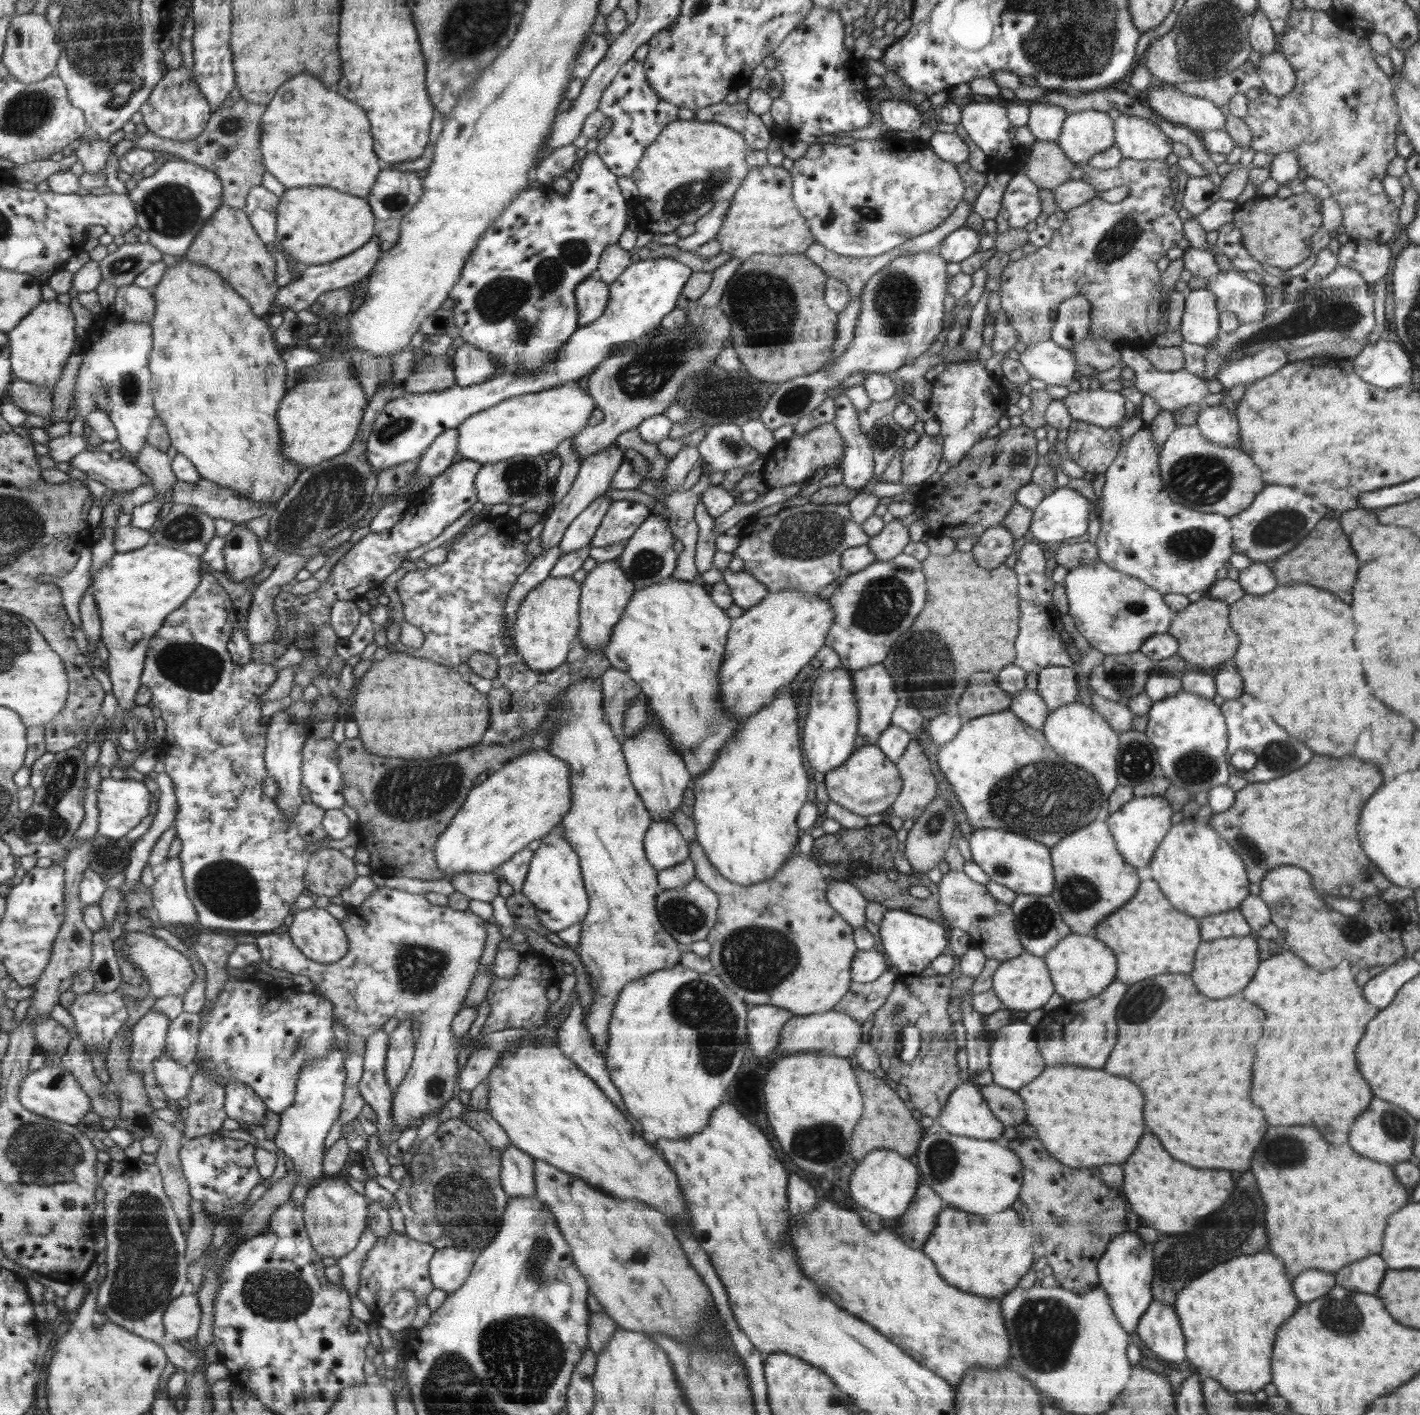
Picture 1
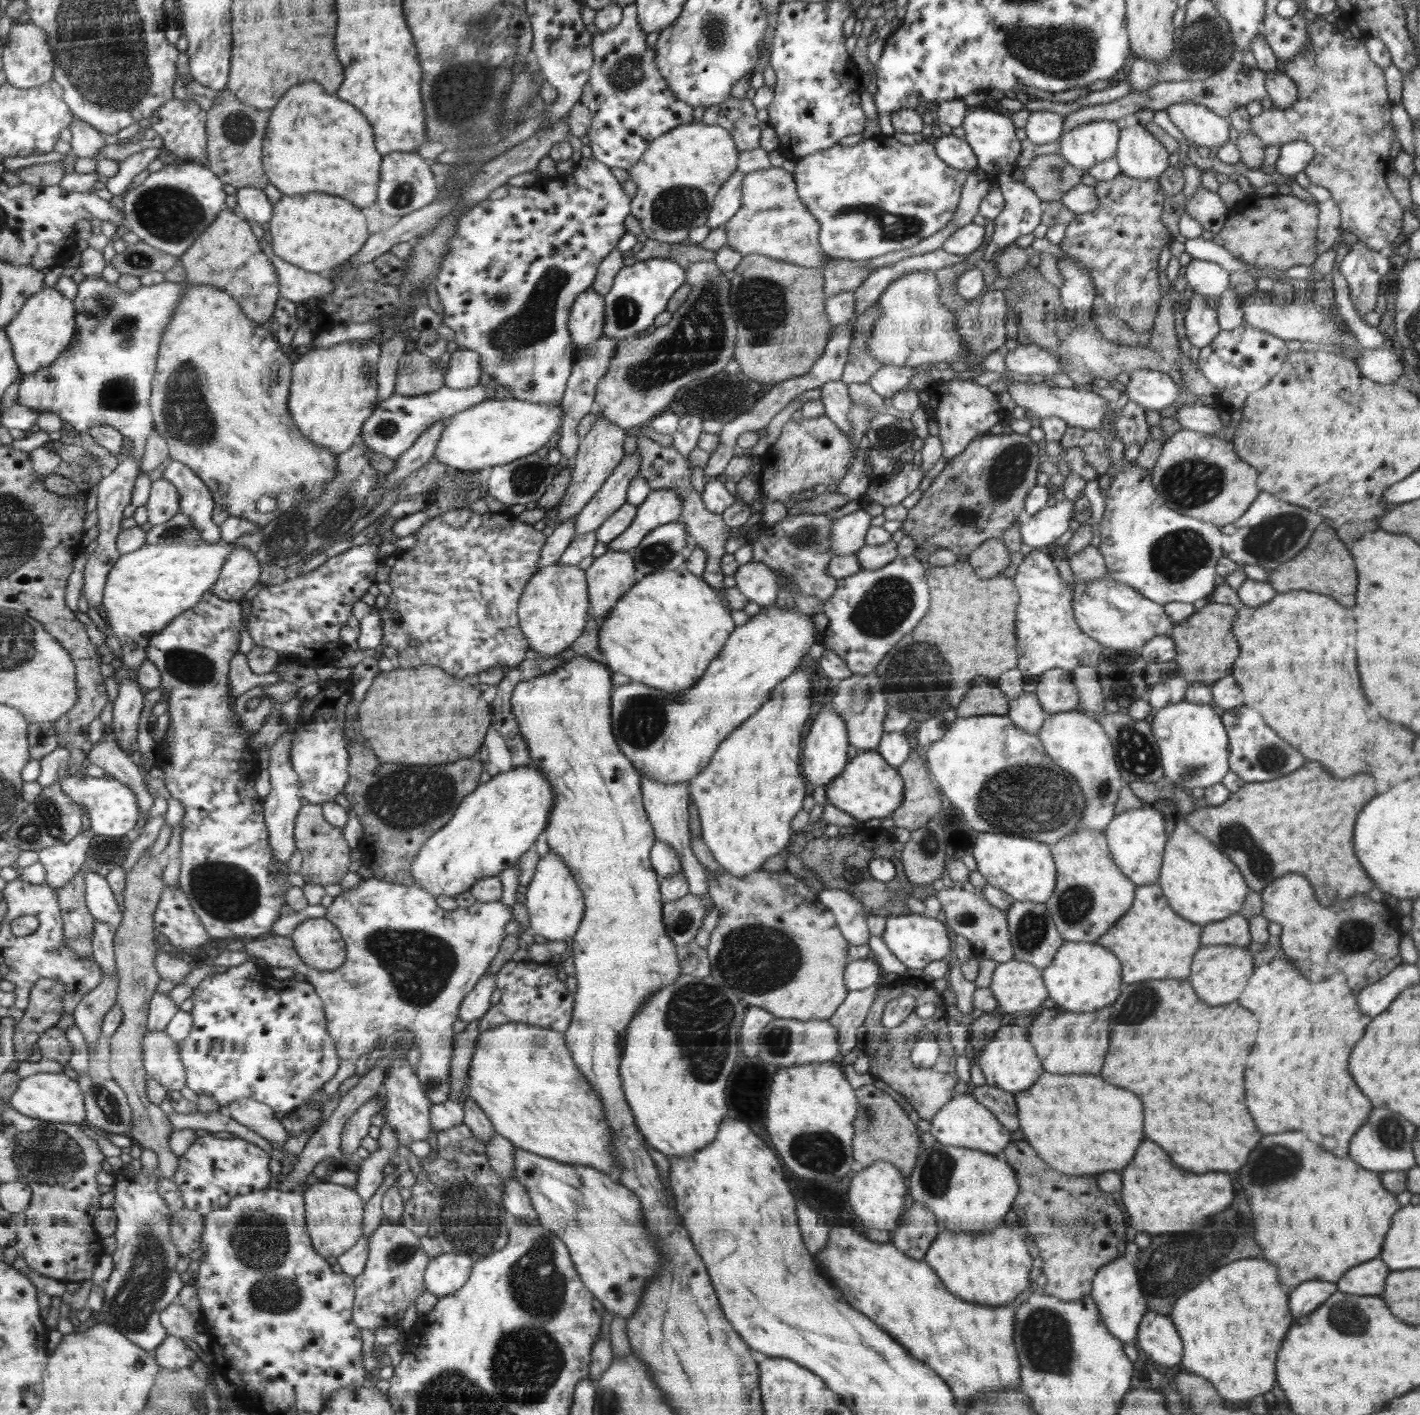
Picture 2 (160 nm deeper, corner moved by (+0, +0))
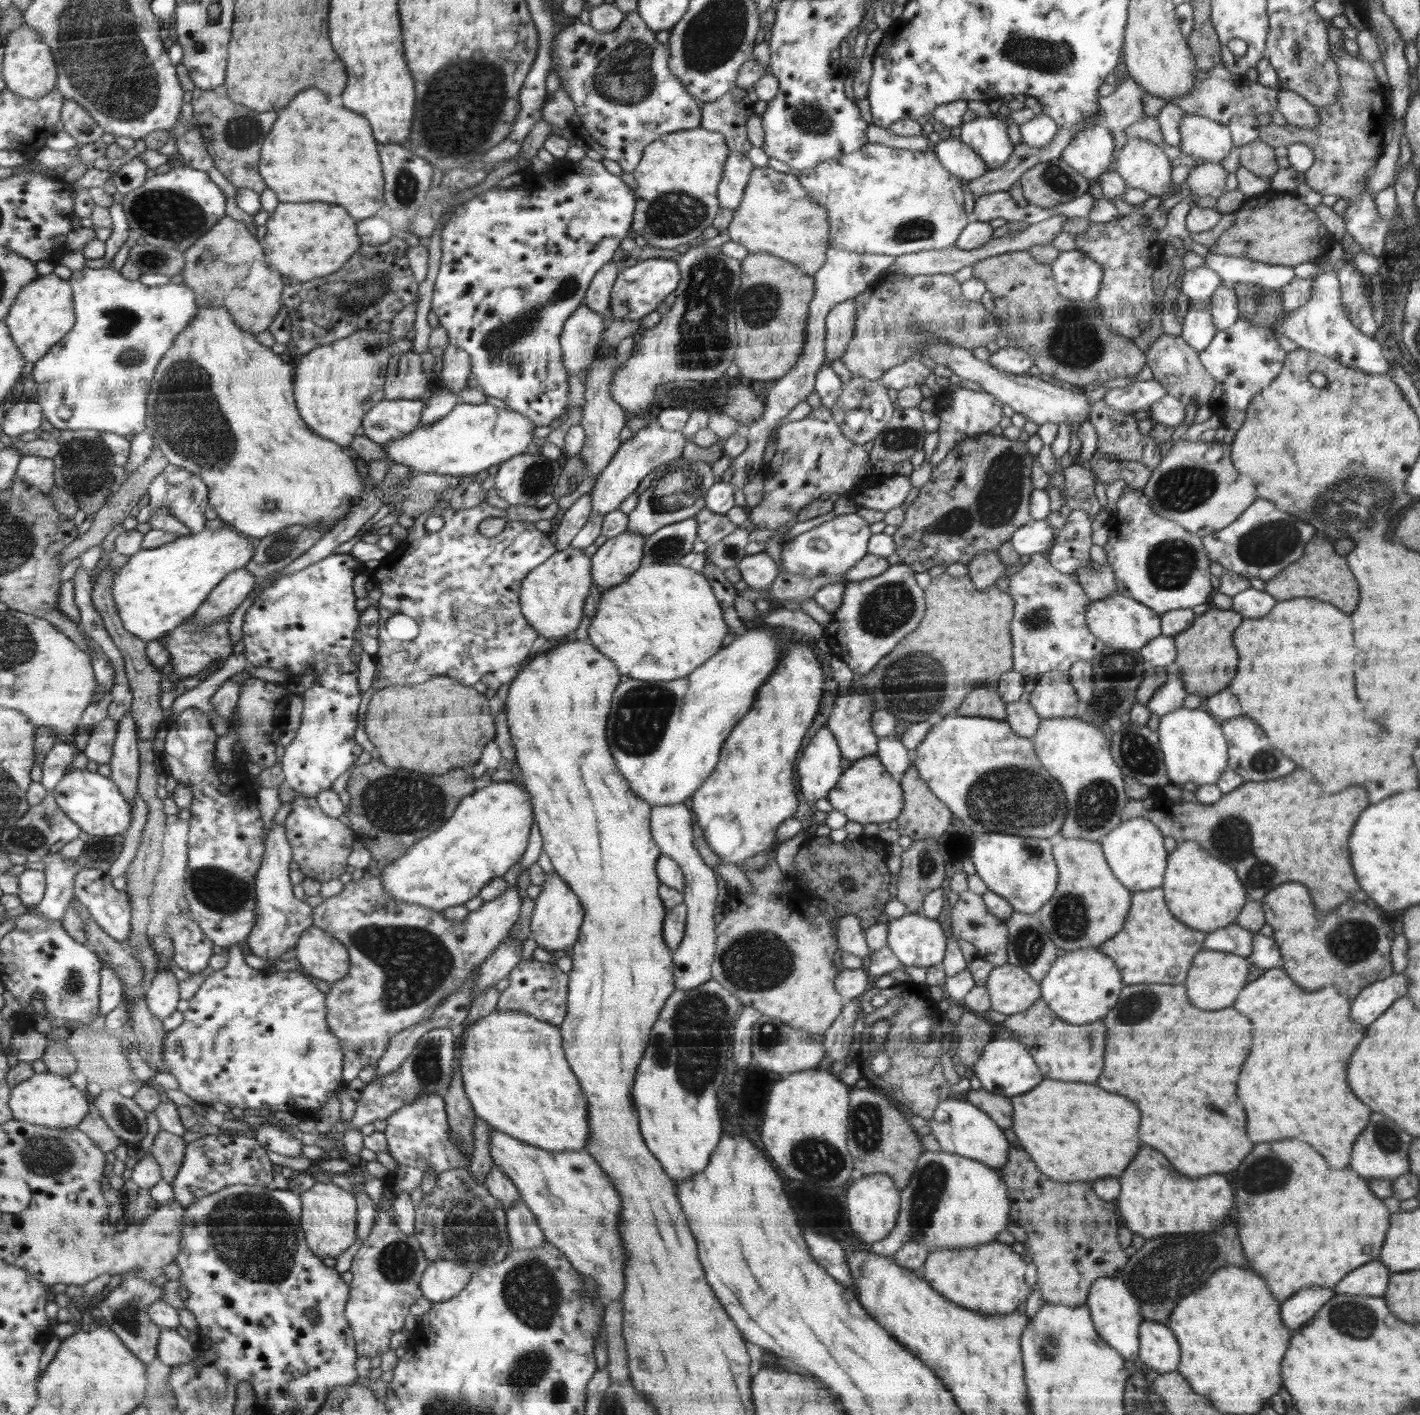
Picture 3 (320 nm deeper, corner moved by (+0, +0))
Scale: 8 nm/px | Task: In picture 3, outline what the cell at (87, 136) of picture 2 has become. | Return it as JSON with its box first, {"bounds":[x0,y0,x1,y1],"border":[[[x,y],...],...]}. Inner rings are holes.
{"bounds":[61,99,105,145],"border":[[[65,99],[62,108],[61,129],[76,140],[78,145],[98,141],[105,130],[100,127],[88,111],[73,99]]]}

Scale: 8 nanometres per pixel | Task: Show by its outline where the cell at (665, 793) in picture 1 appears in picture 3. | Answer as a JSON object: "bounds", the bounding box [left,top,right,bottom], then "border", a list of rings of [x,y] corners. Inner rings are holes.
{"bounds":[651,804,719,990],"border":[[[655,804],[652,807],[651,826],[654,842],[661,847],[666,856],[680,864],[685,876],[683,903],[688,907],[688,927],[685,929],[684,940],[673,951],[676,988],[690,990],[697,988],[712,979],[714,946],[717,946],[717,934],[714,934],[714,908],[716,896],[719,896],[719,883],[714,872],[702,862],[701,853],[696,847],[696,834],[692,824],[690,810],[681,804]]]}

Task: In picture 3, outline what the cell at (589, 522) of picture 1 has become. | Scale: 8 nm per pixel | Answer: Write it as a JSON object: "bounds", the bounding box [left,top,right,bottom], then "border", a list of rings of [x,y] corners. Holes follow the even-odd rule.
{"bounds":[590,415,687,516],"border":[[[652,415],[647,427],[641,428],[631,438],[623,441],[616,456],[596,479],[595,487],[590,492],[593,500],[593,515],[603,514],[605,516],[616,510],[621,502],[636,491],[642,478],[648,476],[654,468],[680,458],[686,444],[687,438],[681,430],[666,430],[658,422],[657,415]]]}

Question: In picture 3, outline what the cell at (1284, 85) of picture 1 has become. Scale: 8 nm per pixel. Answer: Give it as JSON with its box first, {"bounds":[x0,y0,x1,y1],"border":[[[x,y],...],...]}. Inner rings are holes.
{"bounds":[1277,87,1318,129],"border":[[[1283,87],[1278,88],[1277,110],[1284,116],[1288,125],[1300,129],[1314,129],[1318,125],[1317,109],[1303,96]]]}

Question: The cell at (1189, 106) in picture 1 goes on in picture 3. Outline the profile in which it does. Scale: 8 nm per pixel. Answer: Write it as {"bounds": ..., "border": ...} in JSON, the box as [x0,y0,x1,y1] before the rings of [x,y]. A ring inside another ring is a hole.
{"bounds":[1180,114,1235,163],"border":[[[1182,114],[1180,120],[1182,153],[1204,163],[1221,163],[1235,148],[1227,125],[1204,116]]]}

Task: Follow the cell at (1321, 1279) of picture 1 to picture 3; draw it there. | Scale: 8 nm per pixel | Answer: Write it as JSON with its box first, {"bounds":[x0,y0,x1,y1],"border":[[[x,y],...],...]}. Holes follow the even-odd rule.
{"bounds":[1282,1288,1334,1332],"border":[[[1308,1288],[1294,1294],[1290,1300],[1282,1302],[1282,1322],[1291,1332],[1294,1332],[1324,1306],[1334,1296],[1330,1288]]]}

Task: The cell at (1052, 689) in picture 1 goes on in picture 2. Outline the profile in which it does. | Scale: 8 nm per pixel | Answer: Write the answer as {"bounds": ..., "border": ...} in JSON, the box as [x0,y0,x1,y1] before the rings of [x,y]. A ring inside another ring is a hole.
{"bounds":[1035,669,1079,715],"border":[[[1051,669],[1035,681],[1035,695],[1040,706],[1050,715],[1075,710],[1079,694],[1072,682],[1072,673],[1065,669]]]}

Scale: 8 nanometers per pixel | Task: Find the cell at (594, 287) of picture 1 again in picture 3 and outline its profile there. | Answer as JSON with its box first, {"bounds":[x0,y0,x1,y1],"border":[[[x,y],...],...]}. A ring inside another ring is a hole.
{"bounds":[559,304,606,376],"border":[[[583,304],[566,320],[559,343],[564,368],[575,376],[596,360],[602,333],[606,330],[604,315]]]}

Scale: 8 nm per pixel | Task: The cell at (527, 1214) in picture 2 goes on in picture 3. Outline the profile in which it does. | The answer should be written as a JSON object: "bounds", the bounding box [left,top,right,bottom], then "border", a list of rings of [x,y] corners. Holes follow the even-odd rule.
{"bounds":[505,1200,547,1249],"border":[[[517,1200],[515,1204],[506,1206],[505,1211],[508,1215],[509,1238],[512,1240],[513,1249],[538,1248],[547,1242],[536,1217],[524,1201]]]}

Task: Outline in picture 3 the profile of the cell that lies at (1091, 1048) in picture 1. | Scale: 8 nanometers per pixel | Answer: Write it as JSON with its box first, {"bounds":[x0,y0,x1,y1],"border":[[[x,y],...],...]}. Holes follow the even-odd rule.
{"bounds":[997,998,1106,1083],"border":[[[1041,998],[1030,1008],[1008,1015],[997,1027],[1009,1028],[1017,1040],[1027,1046],[1044,1078],[1063,1082],[1095,1083],[1102,1074],[1102,1056],[1106,1025],[1100,1020],[1088,1024],[1070,1024],[1060,1020]]]}

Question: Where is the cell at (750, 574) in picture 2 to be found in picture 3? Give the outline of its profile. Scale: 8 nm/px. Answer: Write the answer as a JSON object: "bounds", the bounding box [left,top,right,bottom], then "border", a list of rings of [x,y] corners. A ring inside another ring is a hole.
{"bounds":[736,552,779,591],"border":[[[766,552],[745,555],[736,567],[742,575],[741,580],[744,580],[744,582],[746,582],[746,584],[755,591],[765,591],[779,573],[776,562]]]}

